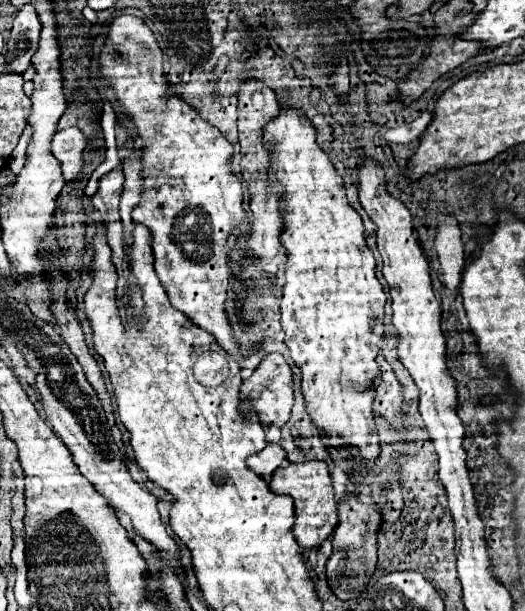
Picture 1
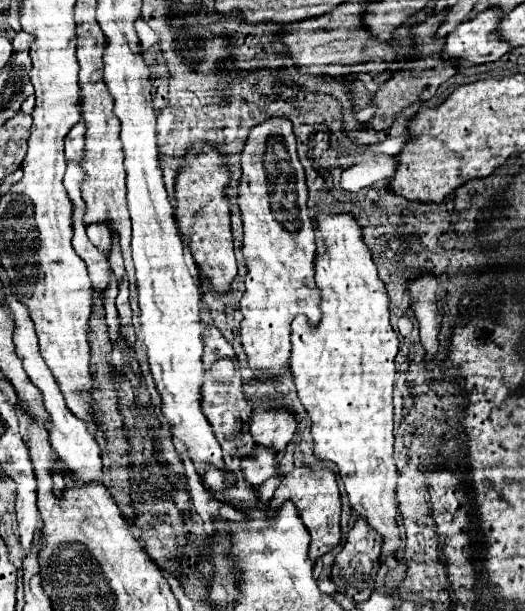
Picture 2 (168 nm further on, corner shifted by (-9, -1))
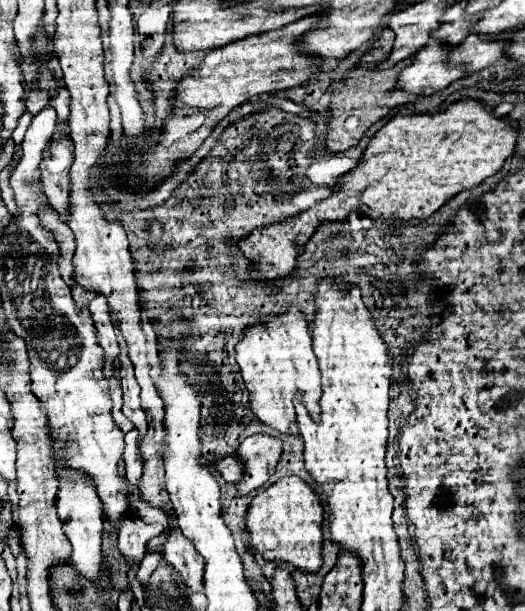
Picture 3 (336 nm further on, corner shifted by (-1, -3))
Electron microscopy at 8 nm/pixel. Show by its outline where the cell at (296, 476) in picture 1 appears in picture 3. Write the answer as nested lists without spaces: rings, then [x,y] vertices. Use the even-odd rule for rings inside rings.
[[[283,477],[257,493],[247,511],[247,529],[251,533],[249,549],[263,555],[265,561],[279,559],[309,573],[323,565],[323,505],[313,487],[301,477]]]

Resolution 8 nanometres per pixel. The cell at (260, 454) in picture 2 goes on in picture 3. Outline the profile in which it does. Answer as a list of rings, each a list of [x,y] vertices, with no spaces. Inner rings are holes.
[[[229,455],[229,457],[221,459],[221,461],[217,461],[217,469],[219,469],[219,473],[223,475],[223,479],[229,481],[229,483],[241,481],[241,477],[243,477],[243,473],[245,473],[245,469],[243,469],[243,465],[241,465],[241,459],[235,457],[235,455]]]

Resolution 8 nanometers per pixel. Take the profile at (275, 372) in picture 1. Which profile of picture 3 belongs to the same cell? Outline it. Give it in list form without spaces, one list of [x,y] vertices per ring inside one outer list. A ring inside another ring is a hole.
[[[255,433],[239,445],[237,455],[245,465],[245,475],[237,483],[239,495],[261,487],[275,473],[275,465],[281,457],[281,451],[283,443],[277,437],[265,433]]]

